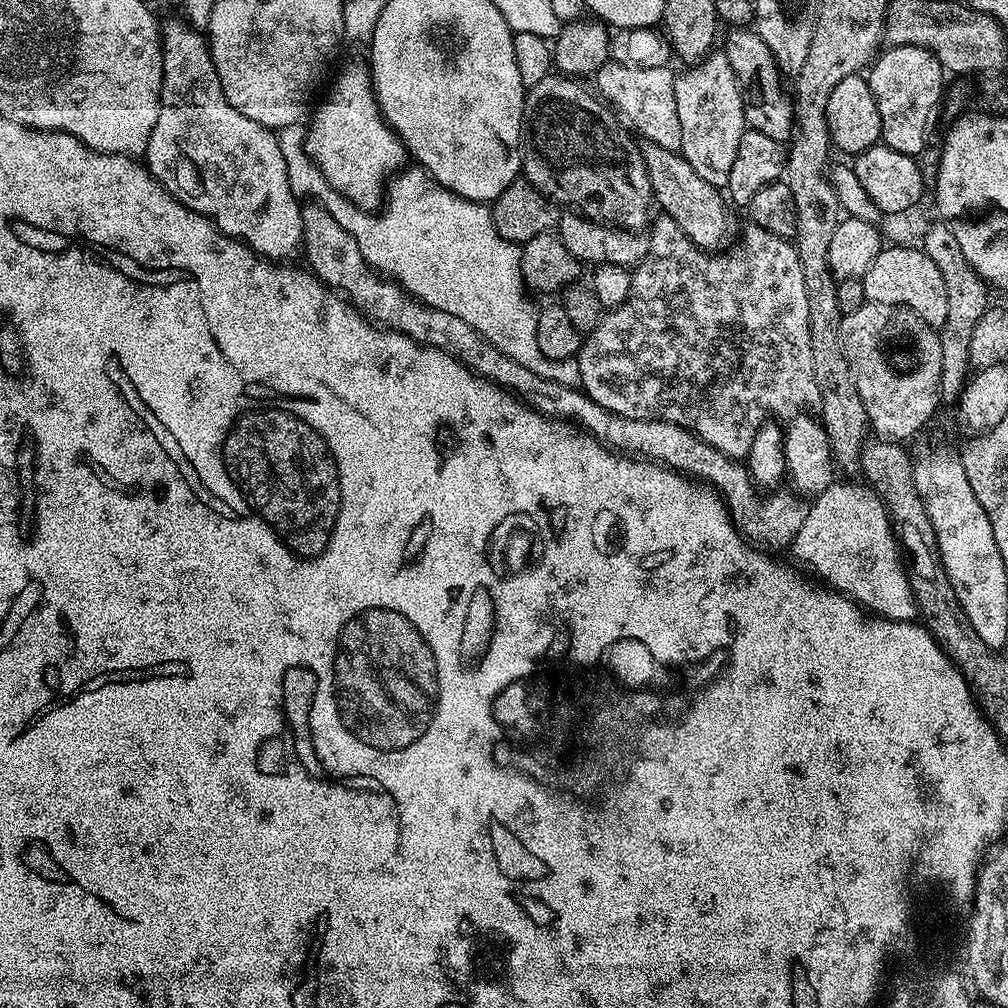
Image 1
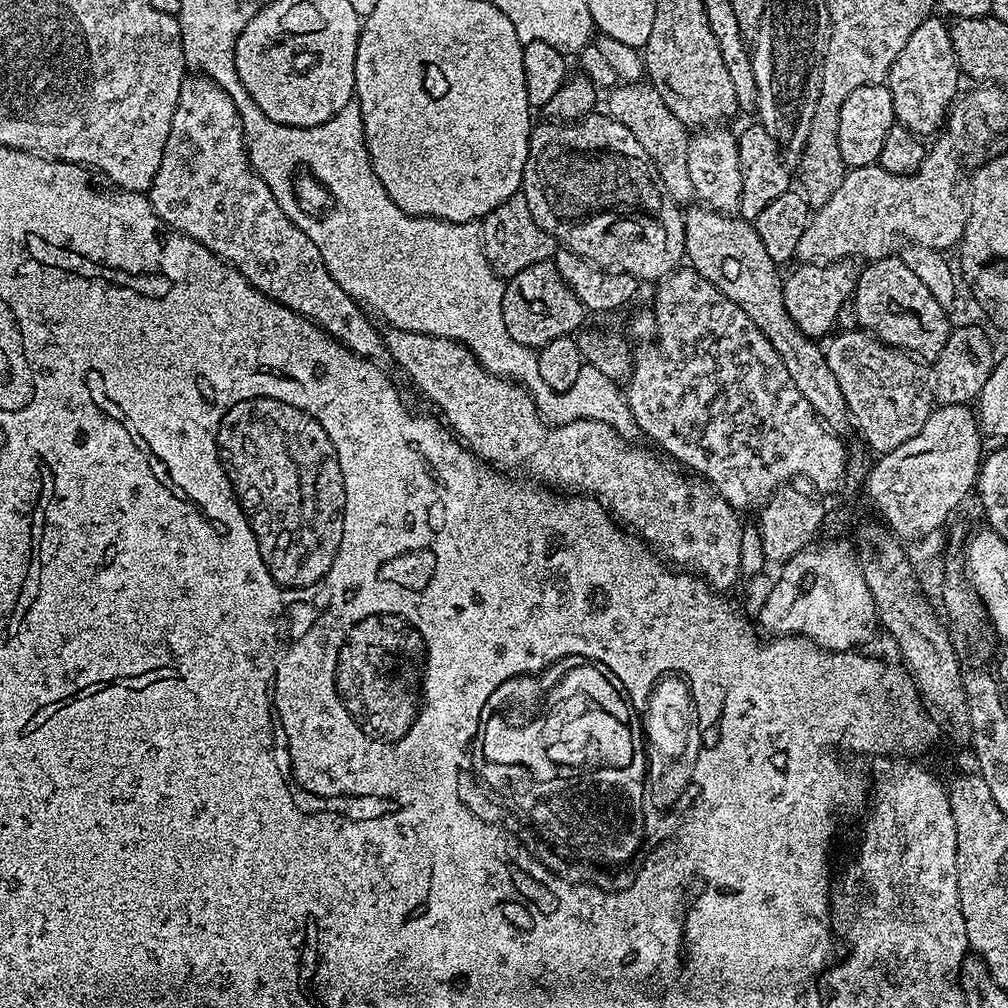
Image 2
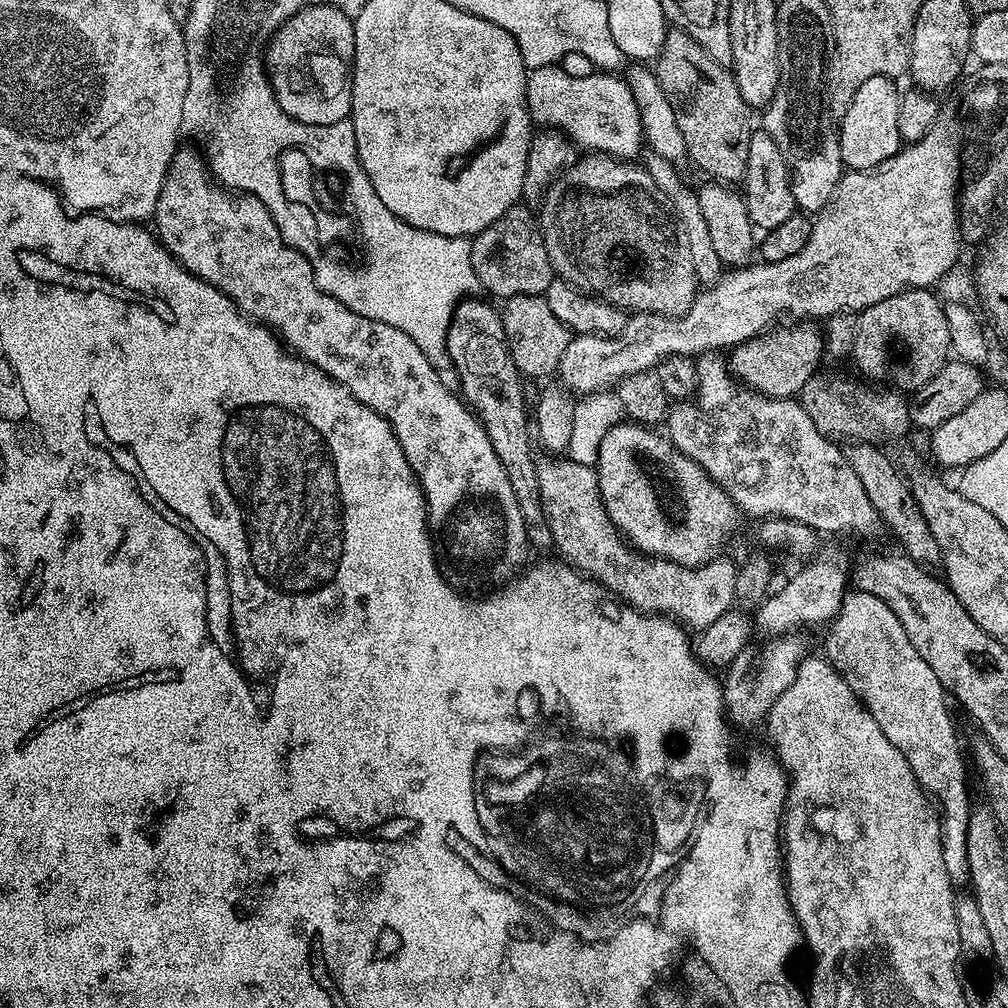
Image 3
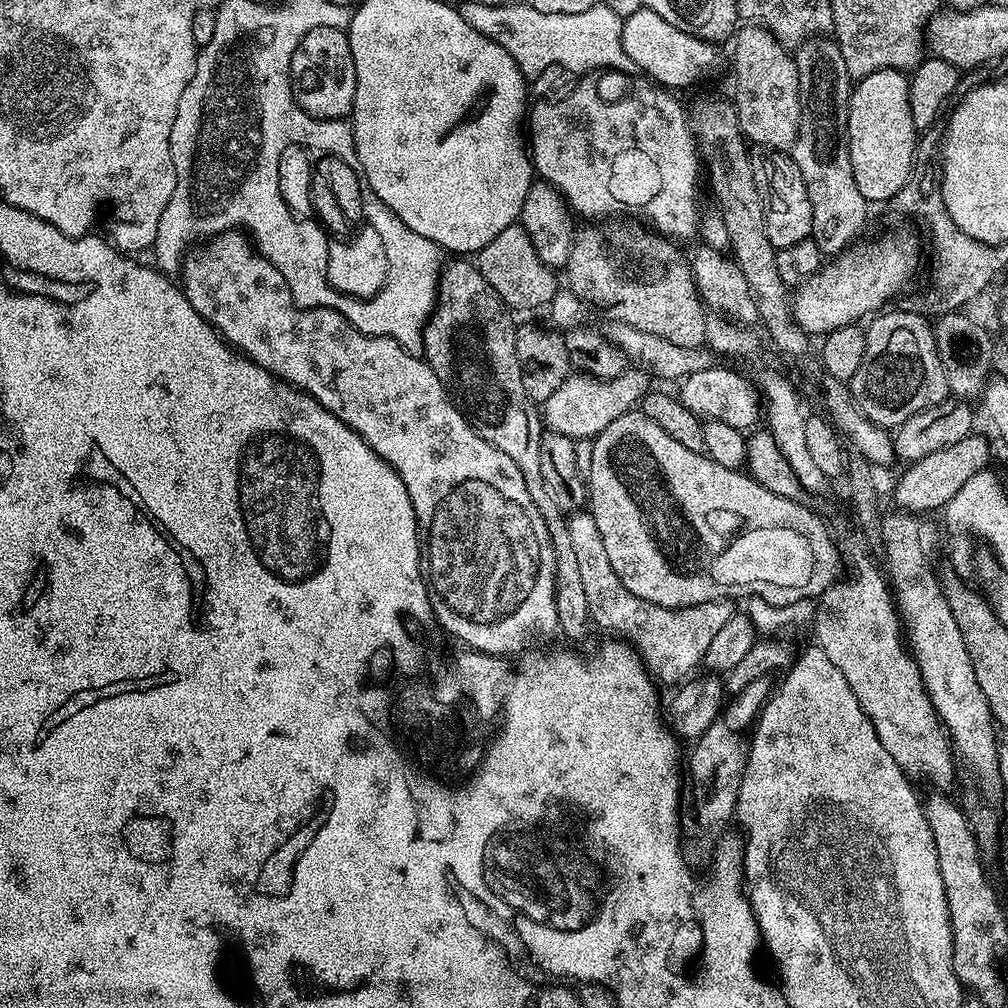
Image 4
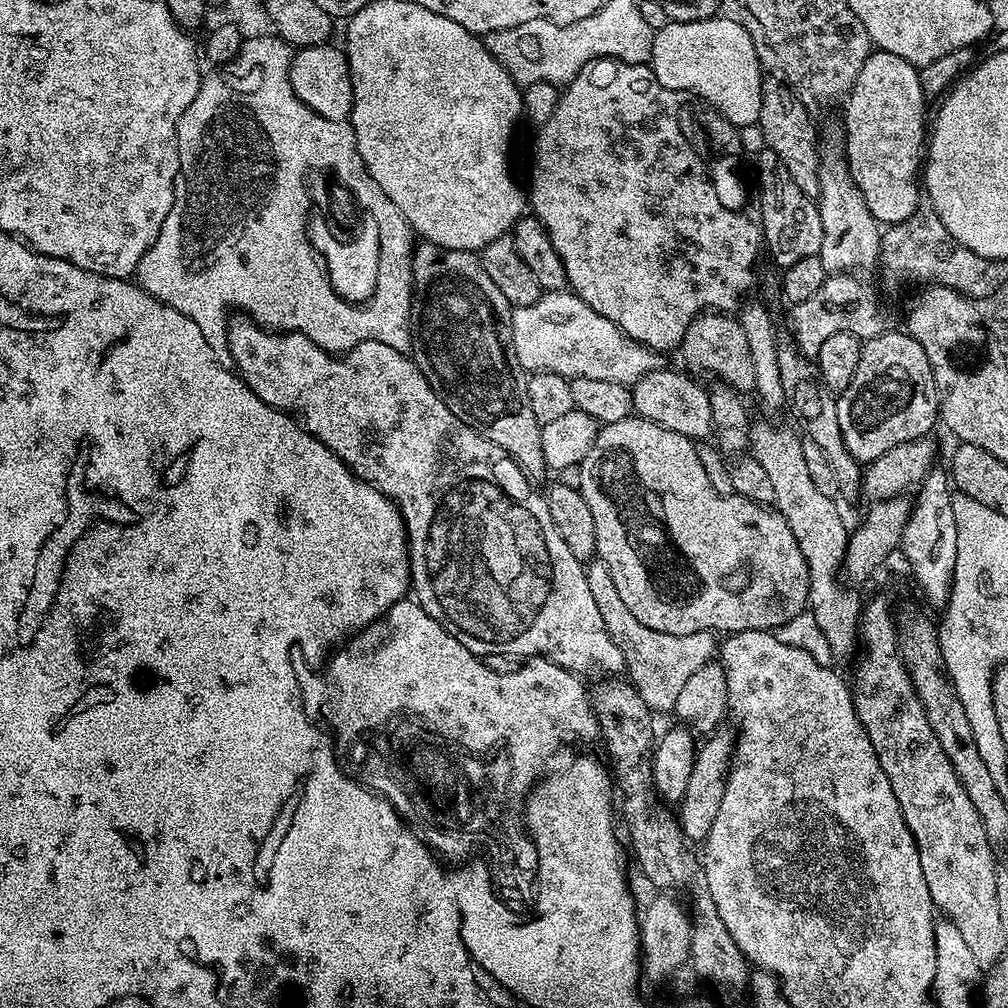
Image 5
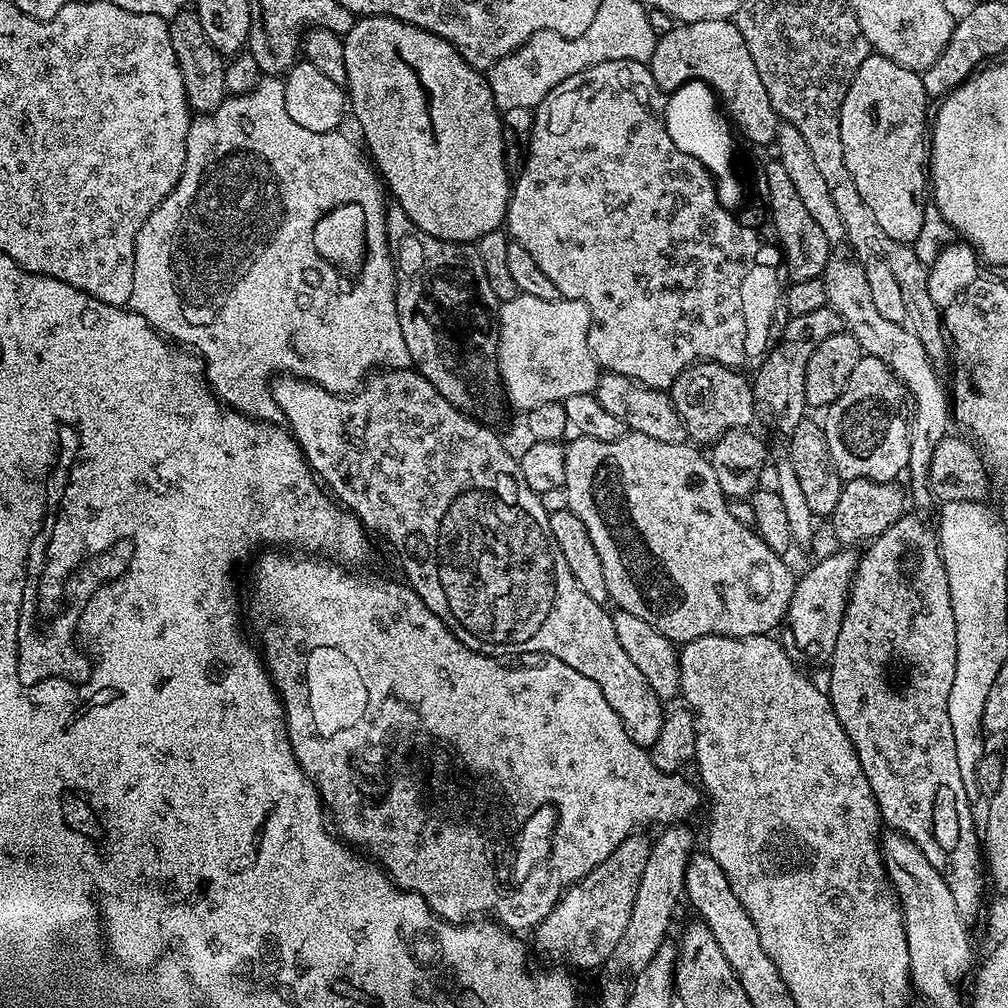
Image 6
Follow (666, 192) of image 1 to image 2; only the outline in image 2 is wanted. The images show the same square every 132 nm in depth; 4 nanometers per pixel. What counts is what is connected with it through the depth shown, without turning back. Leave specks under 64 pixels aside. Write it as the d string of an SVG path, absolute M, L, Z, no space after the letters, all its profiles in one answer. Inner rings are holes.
M707 206L699 207L689 207L684 217L685 257L692 270L744 310L747 317L766 334L786 370L790 370L794 386L802 390L802 398L810 402L825 425L837 434L853 431L852 415L846 406L842 386L838 386L838 378L834 378L830 370L825 349L821 345L819 348L813 337L804 335L794 318L790 318L784 305L784 280L779 274L779 265L770 258L755 225L734 214L716 212Z

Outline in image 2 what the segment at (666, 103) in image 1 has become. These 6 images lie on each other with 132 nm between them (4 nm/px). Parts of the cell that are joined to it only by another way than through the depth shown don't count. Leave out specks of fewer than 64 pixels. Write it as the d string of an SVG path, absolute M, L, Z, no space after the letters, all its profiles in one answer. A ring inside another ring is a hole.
M620 82L607 93L607 96L607 115L622 122L622 126L626 126L626 130L630 130L630 134L634 134L638 142L642 142L642 150L646 150L646 154L650 155L651 161L658 168L662 182L666 185L666 190L669 190L676 202L689 203L688 200L693 199L695 195L693 183L689 178L689 129L685 128L682 122L678 122L674 114L670 114L670 106L662 102L658 90L652 87L651 83Z

